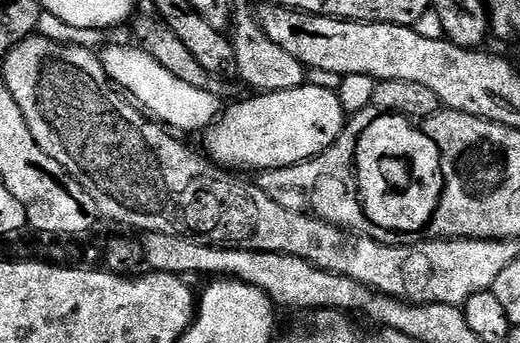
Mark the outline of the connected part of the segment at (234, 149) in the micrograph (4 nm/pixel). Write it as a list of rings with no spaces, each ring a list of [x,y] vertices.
[[[307,84],[284,92],[272,92],[271,94],[258,92],[250,97],[254,98],[246,98],[243,102],[228,107],[227,110],[225,107],[218,121],[204,134],[206,138],[205,157],[209,158],[215,166],[229,172],[246,172],[242,170],[261,172],[300,164],[328,149],[341,136],[348,121],[347,112],[341,106],[337,93],[323,86]]]

